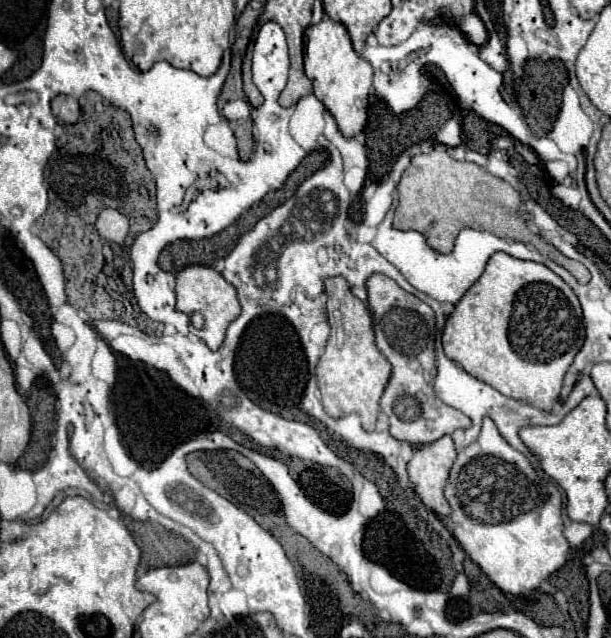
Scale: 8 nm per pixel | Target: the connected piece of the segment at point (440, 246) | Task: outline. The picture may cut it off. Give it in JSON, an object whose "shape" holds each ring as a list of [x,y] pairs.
{"shape":[[[436,147],[432,153],[418,153],[412,157],[410,167],[402,173],[402,179],[398,183],[398,197],[400,199],[394,215],[394,225],[398,229],[422,231],[430,247],[434,247],[436,251],[450,253],[458,233],[464,227],[478,227],[502,239],[532,243],[542,255],[566,267],[580,283],[590,281],[590,271],[582,263],[564,257],[556,247],[530,231],[522,213],[522,199],[510,183],[494,177],[476,163],[456,161],[448,157],[446,149],[442,147]]]}

